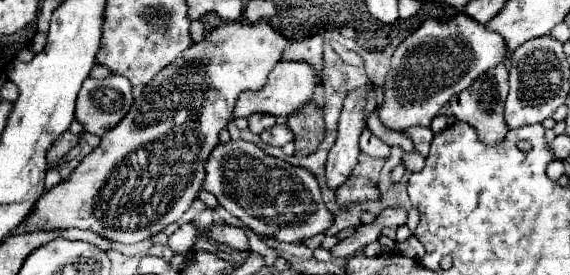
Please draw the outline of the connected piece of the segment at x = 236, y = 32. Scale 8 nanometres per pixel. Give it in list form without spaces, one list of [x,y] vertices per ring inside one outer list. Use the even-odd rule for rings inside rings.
[[[263,20],[257,24],[229,22],[209,32],[203,42],[187,48],[143,88],[141,96],[133,102],[133,110],[101,138],[99,146],[79,162],[67,180],[59,182],[37,200],[33,212],[21,222],[17,232],[65,230],[75,226],[93,230],[121,244],[135,244],[155,236],[167,224],[177,222],[205,182],[205,162],[219,142],[219,132],[233,118],[233,106],[239,94],[265,86],[269,72],[281,60],[285,44],[287,40]],[[189,134],[193,134],[199,144],[189,142]]]

